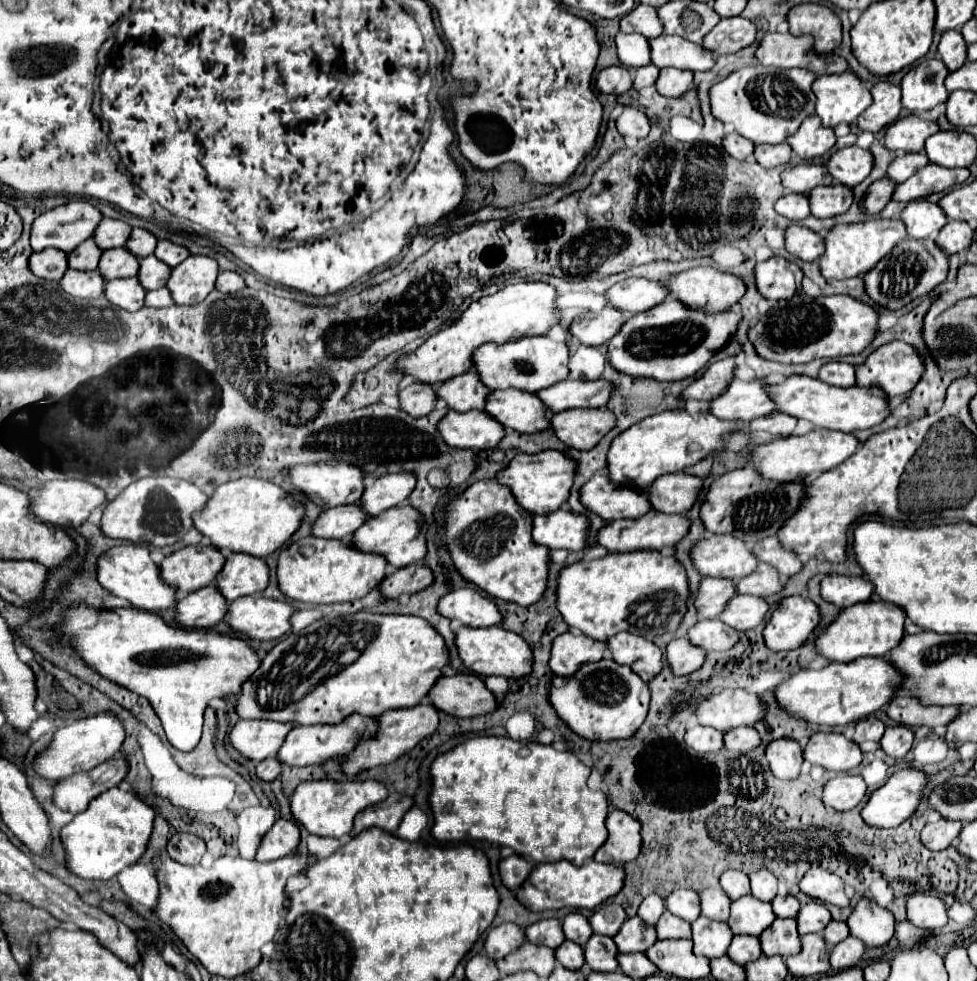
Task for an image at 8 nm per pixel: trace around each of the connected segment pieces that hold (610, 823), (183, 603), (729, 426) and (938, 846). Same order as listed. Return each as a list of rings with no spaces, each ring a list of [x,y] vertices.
[[[617,809],[607,815],[605,825],[609,837],[599,847],[593,859],[597,863],[611,863],[611,865],[633,861],[641,849],[641,837],[639,837],[641,825],[631,815],[625,815],[623,811]]]
[[[217,587],[193,591],[175,605],[175,621],[183,629],[209,629],[225,617],[225,599],[217,595]]]
[[[685,409],[681,411],[665,411],[661,415],[653,415],[643,419],[617,435],[607,453],[607,475],[613,485],[619,487],[637,487],[645,489],[657,477],[667,473],[679,473],[687,465],[701,461],[713,451],[729,449],[733,453],[741,453],[749,445],[749,435],[739,431],[739,421],[723,423],[713,419],[709,411],[691,417]]]
[[[939,819],[933,825],[925,825],[921,831],[921,843],[931,851],[943,851],[957,839],[961,831],[961,823],[953,823],[947,819]]]

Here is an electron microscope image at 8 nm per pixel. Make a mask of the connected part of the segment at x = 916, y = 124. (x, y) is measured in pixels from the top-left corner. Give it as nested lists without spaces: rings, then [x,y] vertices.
[[[909,115],[905,119],[895,121],[885,131],[885,147],[891,151],[905,151],[905,153],[921,153],[925,141],[939,131],[935,121],[919,119]]]

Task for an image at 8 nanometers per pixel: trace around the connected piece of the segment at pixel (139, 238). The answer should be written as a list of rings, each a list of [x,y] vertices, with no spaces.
[[[133,229],[127,243],[125,243],[125,249],[129,253],[133,253],[137,259],[143,259],[155,251],[155,245],[157,245],[157,239],[149,231]]]

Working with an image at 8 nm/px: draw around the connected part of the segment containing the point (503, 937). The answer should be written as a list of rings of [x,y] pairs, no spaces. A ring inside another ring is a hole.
[[[503,923],[489,931],[483,947],[485,947],[487,957],[497,961],[497,959],[509,955],[511,951],[515,951],[523,941],[525,941],[525,933],[521,927],[517,927],[513,923]]]

